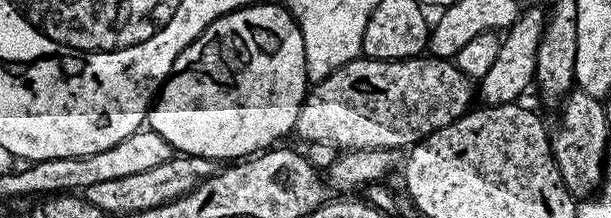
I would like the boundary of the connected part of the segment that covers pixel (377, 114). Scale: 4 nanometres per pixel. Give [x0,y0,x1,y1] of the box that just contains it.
[295,54,474,150]

